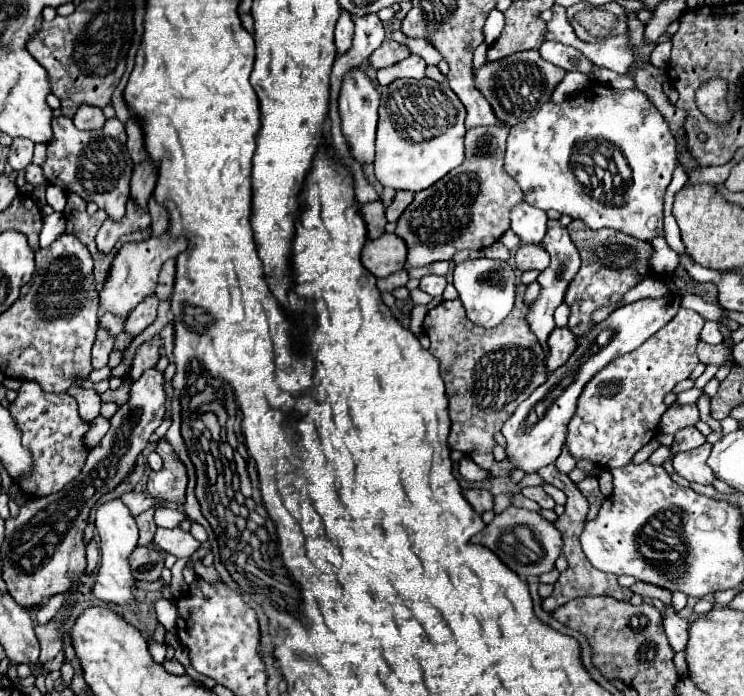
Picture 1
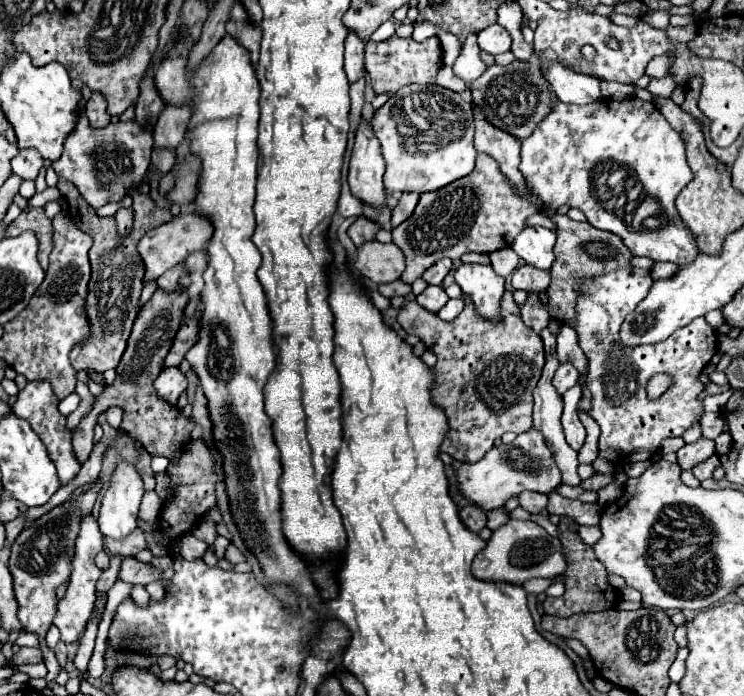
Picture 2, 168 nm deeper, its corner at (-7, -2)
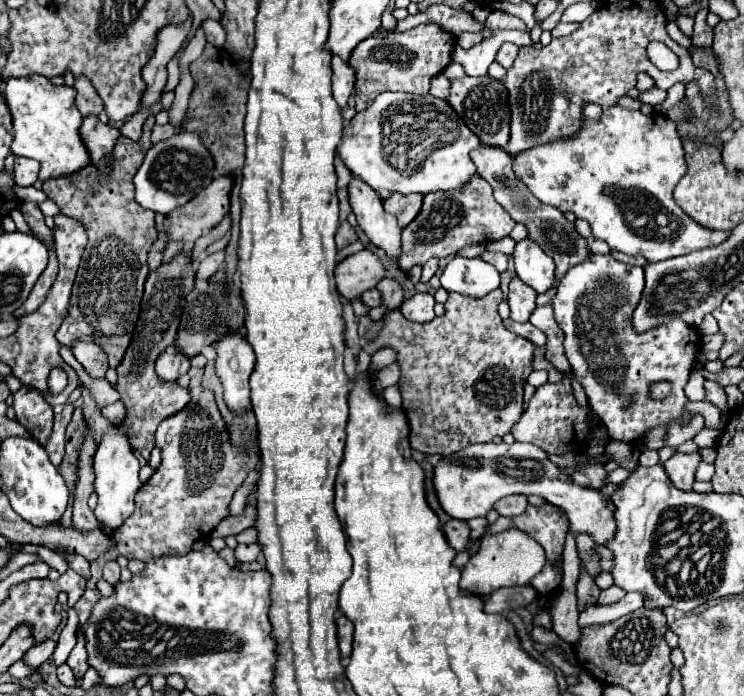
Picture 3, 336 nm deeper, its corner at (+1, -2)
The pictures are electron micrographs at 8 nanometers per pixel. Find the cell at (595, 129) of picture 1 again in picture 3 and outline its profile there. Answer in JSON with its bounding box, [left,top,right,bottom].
[512,107,726,263]

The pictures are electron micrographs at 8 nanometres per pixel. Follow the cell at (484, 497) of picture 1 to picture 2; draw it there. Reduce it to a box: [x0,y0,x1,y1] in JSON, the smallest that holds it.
[460,505,486,533]

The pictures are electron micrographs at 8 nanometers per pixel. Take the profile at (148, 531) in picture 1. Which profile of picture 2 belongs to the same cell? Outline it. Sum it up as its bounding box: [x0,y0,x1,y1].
[104,529,146,557]

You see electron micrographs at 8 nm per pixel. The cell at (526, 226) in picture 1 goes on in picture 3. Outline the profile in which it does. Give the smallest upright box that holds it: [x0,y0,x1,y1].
[514,237,554,293]

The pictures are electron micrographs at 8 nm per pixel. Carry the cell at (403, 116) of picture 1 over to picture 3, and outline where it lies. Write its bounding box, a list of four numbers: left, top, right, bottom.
[338,93,480,193]

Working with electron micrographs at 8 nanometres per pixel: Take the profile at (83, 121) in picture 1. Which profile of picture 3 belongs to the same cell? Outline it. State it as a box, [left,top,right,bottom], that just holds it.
[74,77,104,117]

